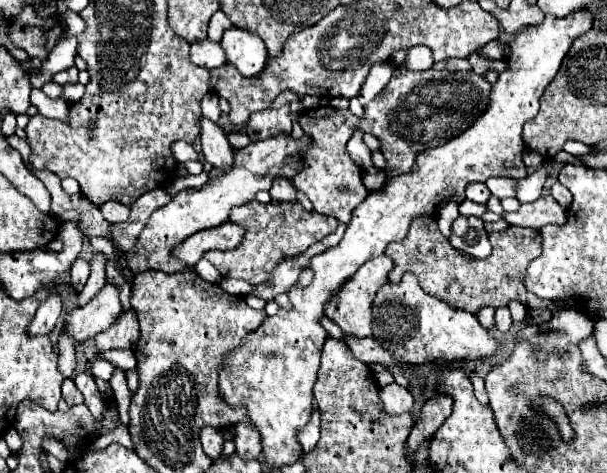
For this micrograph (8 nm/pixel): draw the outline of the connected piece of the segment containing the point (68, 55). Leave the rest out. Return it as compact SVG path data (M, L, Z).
M63 34L59 38L59 42L55 44L55 48L47 56L47 68L43 68L41 76L31 78L33 88L41 88L45 82L51 80L51 76L55 72L71 68L74 65L75 54L77 54L77 38L69 36L69 34Z

